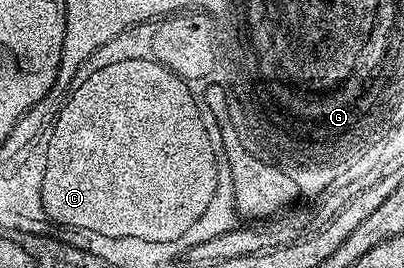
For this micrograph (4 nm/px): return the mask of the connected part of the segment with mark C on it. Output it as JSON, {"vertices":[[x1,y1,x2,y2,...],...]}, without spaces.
{"vertices":[[115,64,115,68,103,68,99,76,91,76,91,80,87,80,87,84,83,84,83,88,75,92,75,100,64,105,67,112,63,112,63,116,56,116,59,128,55,128,55,140,51,140,51,160,47,164,44,184,44,200,52,216,59,217,59,220,66,221,81,231,95,228,95,232,111,232,111,236,151,236,151,240,169,240,180,236,187,225,203,212,204,205,210,202,215,181,213,138,208,125,206,128,203,122,202,109,191,104,187,88,183,88,183,84,179,84,179,80,171,76,171,72,155,68,155,64]]}

